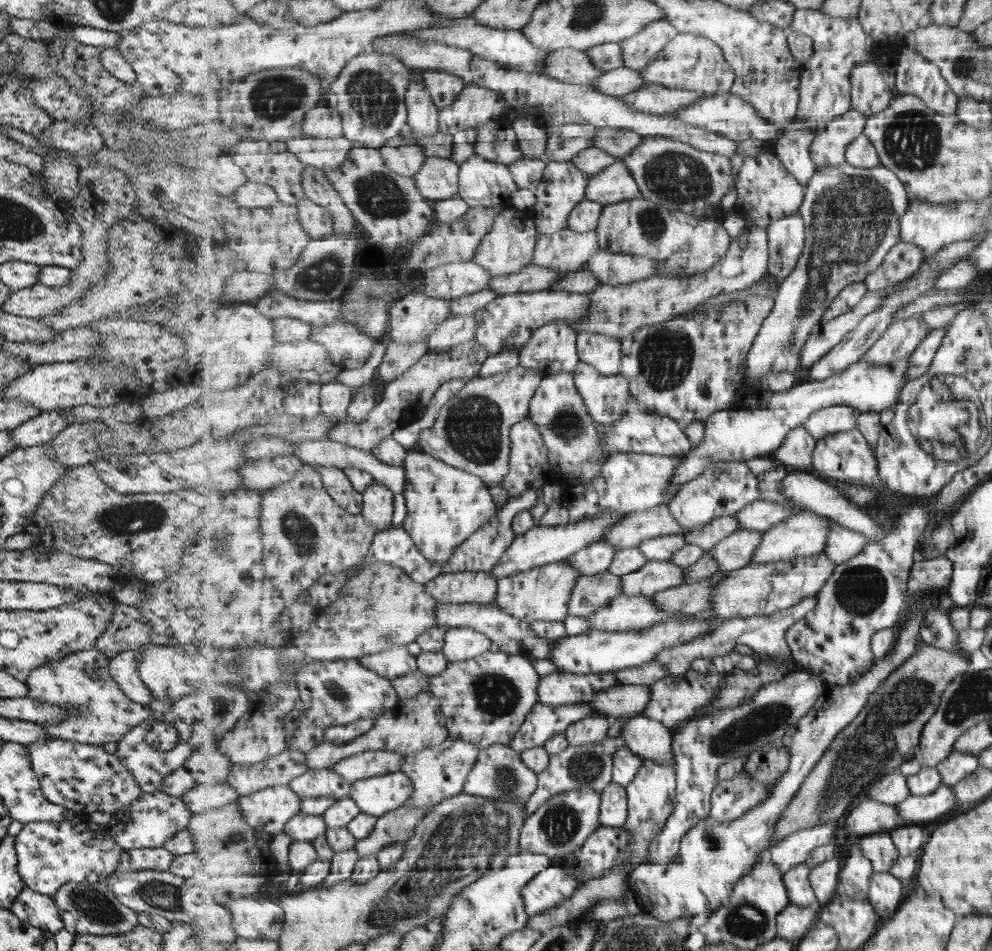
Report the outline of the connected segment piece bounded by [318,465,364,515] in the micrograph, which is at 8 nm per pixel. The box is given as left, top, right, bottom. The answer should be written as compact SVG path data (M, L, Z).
M320 465L318 471L322 474L322 482L328 493L351 514L361 514L364 509L363 493L355 490L347 473L337 467Z

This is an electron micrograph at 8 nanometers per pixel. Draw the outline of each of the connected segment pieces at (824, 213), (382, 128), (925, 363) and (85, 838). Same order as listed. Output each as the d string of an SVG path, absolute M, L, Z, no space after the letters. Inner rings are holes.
M845 161L842 165L836 167L829 165L817 166L815 174L808 181L809 186L806 188L806 196L799 212L806 222L806 245L803 254L799 259L798 266L794 268L794 271L786 279L782 280L781 290L776 296L774 309L771 311L770 316L767 317L766 321L762 324L761 332L759 332L759 336L755 338L755 344L750 350L749 357L746 358L746 360L748 360L748 365L746 366L746 380L744 382L744 388L741 396L744 396L747 392L756 391L760 394L762 389L767 390L767 388L761 388L761 386L757 384L757 380L758 378L760 378L760 380L764 380L764 376L766 376L766 374L770 374L770 372L784 372L784 370L797 372L797 370L801 369L801 351L803 350L803 347L807 345L810 335L814 333L825 320L825 310L846 286L853 283L863 282L872 272L875 272L875 270L883 264L883 261L886 260L886 256L890 253L890 250L901 241L900 230L902 216L910 209L911 202L904 182L897 174L895 174L895 171L889 170L889 168L881 164L875 168L867 168L856 167L849 161Z
M364 49L329 85L329 92L323 90L323 102L340 112L344 136L352 145L380 149L408 125L406 95L410 85L409 67L400 59Z
M948 327L931 332L929 336L921 342L919 348L910 357L910 369L906 374L906 384L915 379L920 379L931 366L939 347L943 343L943 339L947 335Z
M77 815L73 817L73 820L67 820L67 822L27 822L14 836L13 848L16 854L17 874L24 886L48 897L52 896L58 886L66 882L92 883L97 882L99 878L113 874L117 866L121 866L118 860L125 852L106 833L105 826L94 824L81 815Z

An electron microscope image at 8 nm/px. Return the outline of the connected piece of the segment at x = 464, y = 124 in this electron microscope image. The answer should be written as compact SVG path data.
M467 84L457 102L440 110L439 130L455 136L461 131L494 121L497 116L510 116L512 113L512 107L503 94L477 84Z

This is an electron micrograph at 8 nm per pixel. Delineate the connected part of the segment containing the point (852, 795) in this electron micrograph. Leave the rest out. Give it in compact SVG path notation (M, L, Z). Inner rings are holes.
M922 644L914 656L869 697L862 713L838 734L777 823L770 848L800 830L842 820L853 804L866 799L867 790L874 782L895 774L904 762L913 760L920 752L924 726L939 710L946 688L967 674L971 666L969 658Z

